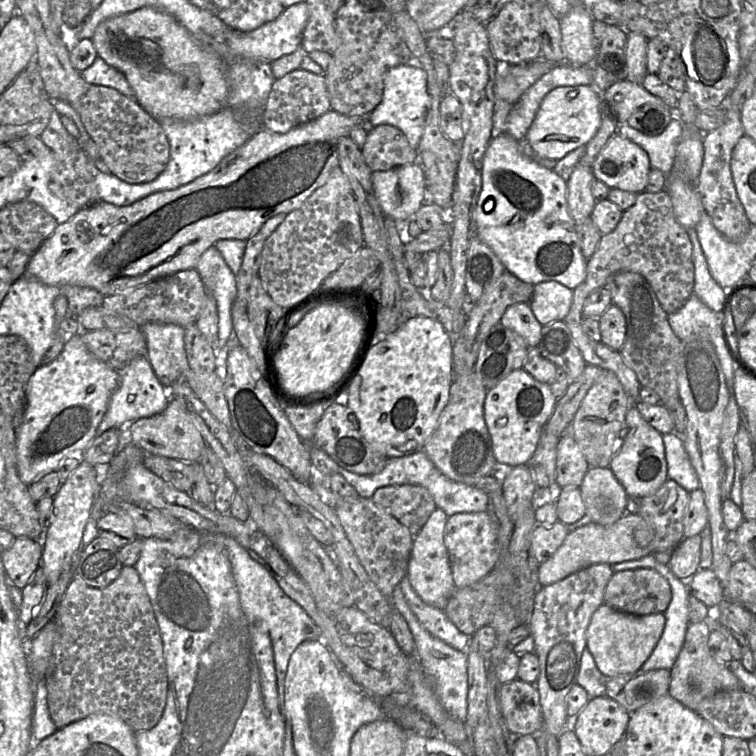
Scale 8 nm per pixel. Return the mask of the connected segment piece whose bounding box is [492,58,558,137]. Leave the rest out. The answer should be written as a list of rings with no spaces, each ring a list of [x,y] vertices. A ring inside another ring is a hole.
[[[539,58],[530,63],[511,64],[506,67],[504,65],[509,63],[497,61],[492,137],[506,132],[506,120],[513,105],[530,86],[557,64]]]

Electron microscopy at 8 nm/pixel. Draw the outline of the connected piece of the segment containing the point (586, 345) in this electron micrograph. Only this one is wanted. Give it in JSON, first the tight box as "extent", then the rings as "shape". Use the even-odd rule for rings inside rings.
{"extent":[564,190,694,405],"shape":[[[667,190],[639,193],[634,205],[623,211],[616,228],[602,235],[595,252],[587,260],[586,278],[573,289],[572,304],[564,318],[585,362],[612,371],[635,405],[641,388],[635,372],[625,364],[619,351],[588,337],[581,325],[586,298],[594,290],[604,287],[612,275],[621,271],[631,271],[642,275],[651,285],[661,307],[668,315],[678,311],[694,294],[692,243],[687,230],[676,219]]]}

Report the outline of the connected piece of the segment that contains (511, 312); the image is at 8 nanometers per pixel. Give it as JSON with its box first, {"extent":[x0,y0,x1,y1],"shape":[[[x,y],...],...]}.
{"extent":[499,302,542,347],"shape":[[[520,302],[509,306],[499,322],[518,333],[529,347],[538,344],[542,325],[533,314],[529,303]]]}

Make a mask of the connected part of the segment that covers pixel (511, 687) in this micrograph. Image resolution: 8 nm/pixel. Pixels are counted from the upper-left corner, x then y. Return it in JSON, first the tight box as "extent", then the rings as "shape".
{"extent":[500,679,544,735],"shape":[[[520,679],[502,684],[500,706],[513,735],[534,735],[544,728],[540,694],[535,684]]]}

